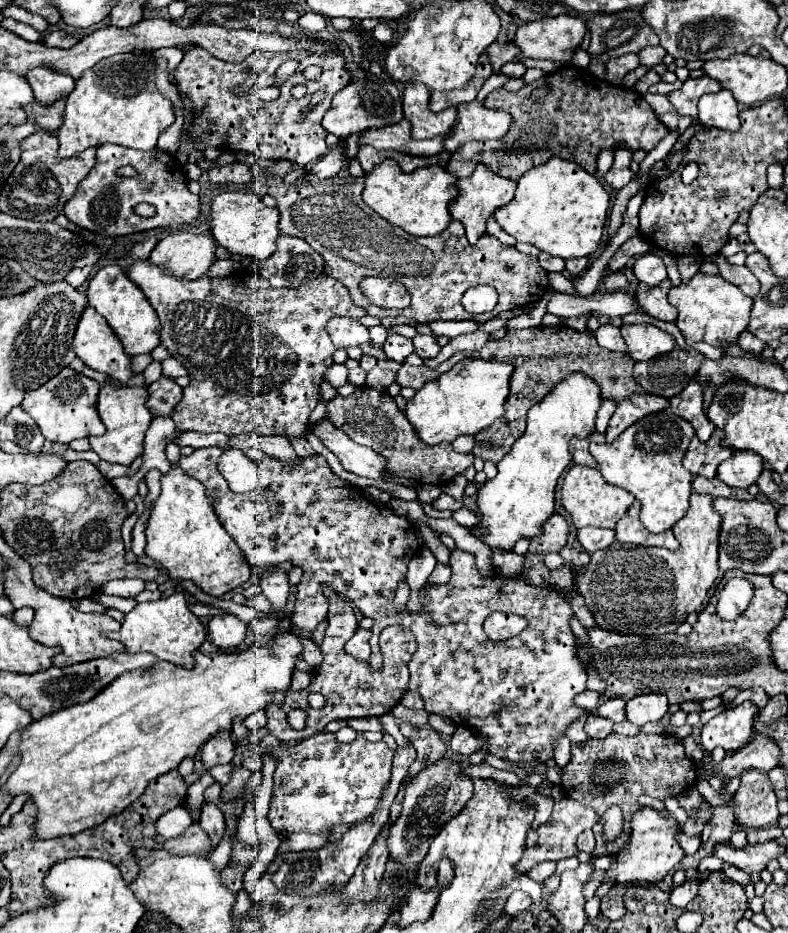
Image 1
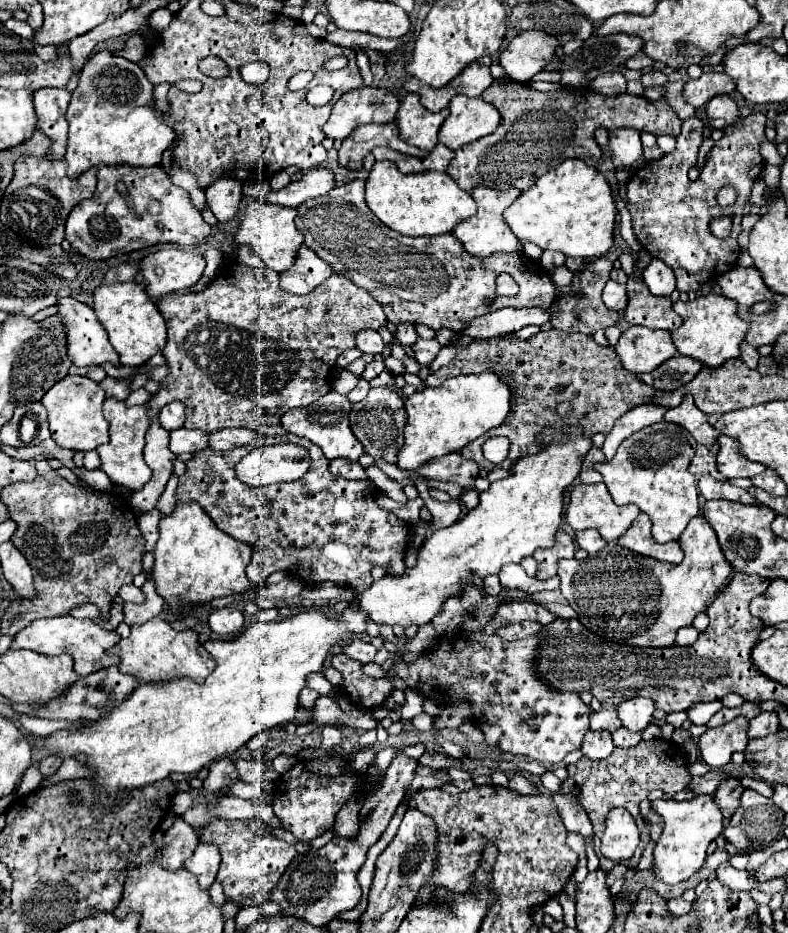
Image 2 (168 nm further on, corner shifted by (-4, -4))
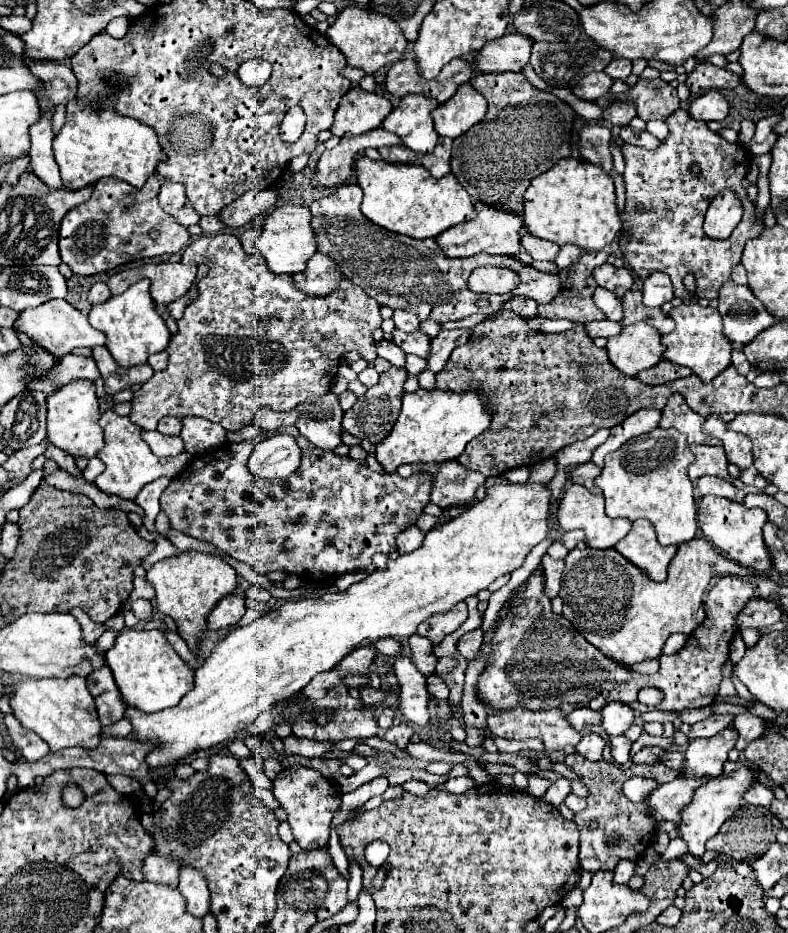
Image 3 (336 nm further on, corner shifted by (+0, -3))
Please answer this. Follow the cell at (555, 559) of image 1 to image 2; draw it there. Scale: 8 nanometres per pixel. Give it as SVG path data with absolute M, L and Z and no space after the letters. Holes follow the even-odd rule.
M697 515L687 529L683 531L679 545L685 553L685 559L679 565L669 565L651 557L637 555L619 543L607 543L605 549L587 555L585 561L577 559L561 559L559 561L559 579L561 579L561 593L567 597L569 605L577 611L579 621L585 627L591 627L597 633L603 633L613 643L633 645L633 647L671 647L675 641L675 633L679 627L687 627L693 623L699 611L705 611L707 605L712 603L717 596L717 591L723 589L727 579L733 573L729 561L721 553L717 535L713 527Z

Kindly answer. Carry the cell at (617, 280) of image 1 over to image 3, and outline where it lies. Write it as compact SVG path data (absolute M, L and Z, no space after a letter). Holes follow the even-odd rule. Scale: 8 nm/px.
M597 286L597 288L595 288L595 294L593 294L593 300L595 300L595 304L605 312L607 318L611 318L611 320L615 320L615 322L619 322L619 320L623 318L621 300L619 300L611 290Z

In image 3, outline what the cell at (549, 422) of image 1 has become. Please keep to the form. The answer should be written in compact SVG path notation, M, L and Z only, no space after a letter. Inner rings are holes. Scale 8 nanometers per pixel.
M501 484L491 486L483 500L471 504L461 516L431 528L423 544L397 560L389 560L385 570L375 570L361 582L349 586L345 592L321 594L315 598L301 598L297 602L285 602L249 626L231 630L221 638L209 658L195 670L194 688L181 700L177 708L169 708L155 714L145 714L135 706L125 708L125 716L133 726L133 736L149 744L151 750L145 758L149 768L173 766L199 750L209 750L219 744L227 744L237 736L245 736L249 726L261 712L281 714L279 704L299 694L313 676L335 668L353 648L363 640L379 638L409 638L417 632L417 626L431 618L433 614L449 612L457 602L467 596L475 596L479 590L487 588L495 578L511 574L519 568L533 546L549 538L549 504L551 492L547 484Z

